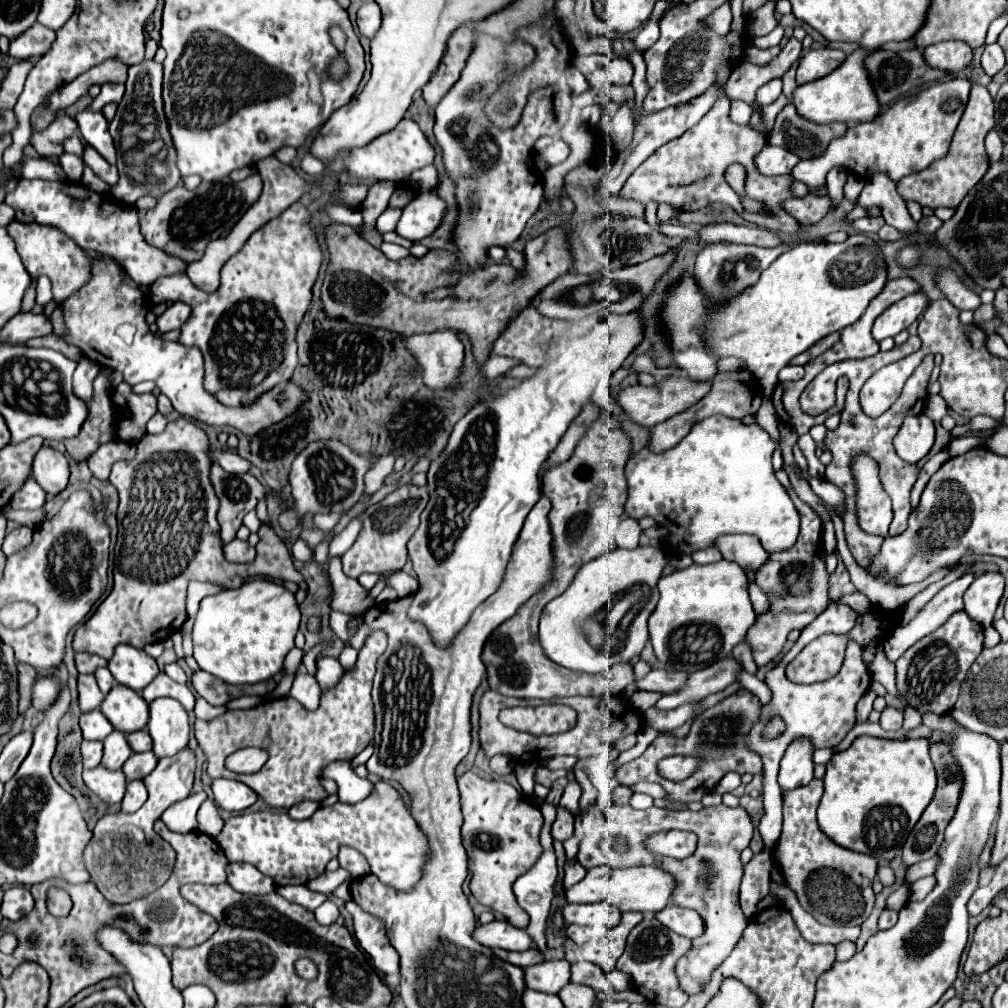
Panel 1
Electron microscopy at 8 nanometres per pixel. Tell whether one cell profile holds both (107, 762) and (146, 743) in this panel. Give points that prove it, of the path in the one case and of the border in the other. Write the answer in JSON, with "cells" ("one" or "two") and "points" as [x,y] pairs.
{"cells":"two","points":[[126,735],[126,740],[128,741],[128,744],[130,745],[130,748],[132,749],[133,753]]}

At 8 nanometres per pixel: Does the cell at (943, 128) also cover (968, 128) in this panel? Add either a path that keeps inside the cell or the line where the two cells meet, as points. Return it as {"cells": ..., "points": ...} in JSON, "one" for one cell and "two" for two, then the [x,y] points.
{"cells":"two","points":[[913,174],[925,170],[936,160],[942,160],[942,158],[949,155],[954,134],[957,132],[958,124],[962,119],[969,100],[972,84]]}

